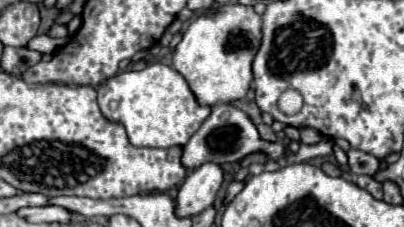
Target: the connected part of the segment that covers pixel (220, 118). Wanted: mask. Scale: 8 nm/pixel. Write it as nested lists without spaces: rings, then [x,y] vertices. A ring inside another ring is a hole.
[[[221,104],[211,110],[209,118],[201,124],[201,128],[191,136],[191,140],[183,146],[183,162],[185,168],[195,170],[197,166],[205,162],[217,162],[217,164],[227,164],[227,162],[237,162],[245,158],[251,152],[265,152],[267,156],[279,160],[285,156],[283,144],[281,142],[265,142],[261,140],[255,124],[249,120],[245,112],[231,104]]]

